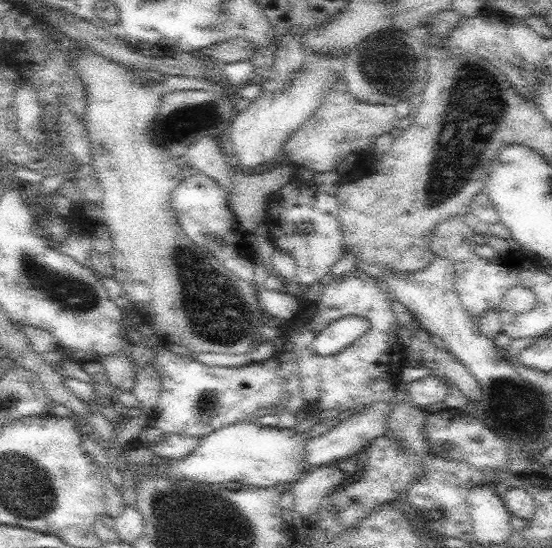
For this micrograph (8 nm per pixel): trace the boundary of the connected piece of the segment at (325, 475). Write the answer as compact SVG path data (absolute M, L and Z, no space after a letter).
M322 465L311 470L304 478L292 485L294 494L294 511L307 521L315 518L320 508L320 503L328 496L333 488L342 487L343 472L334 466Z

